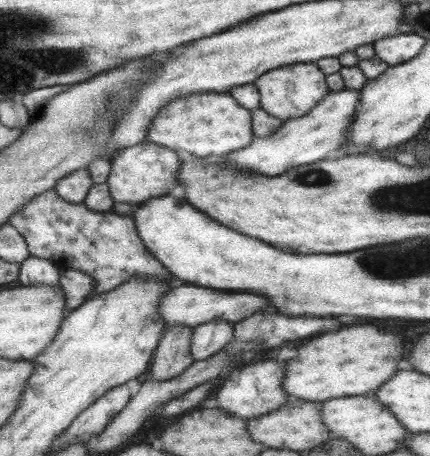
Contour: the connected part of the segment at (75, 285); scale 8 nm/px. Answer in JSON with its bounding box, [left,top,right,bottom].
[60,269,98,315]

